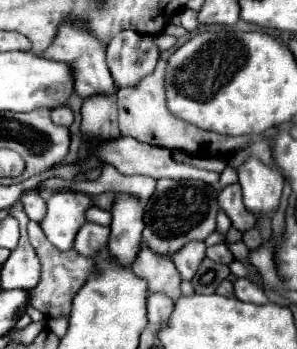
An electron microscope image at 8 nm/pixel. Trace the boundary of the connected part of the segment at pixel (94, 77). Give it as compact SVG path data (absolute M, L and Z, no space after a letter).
M65 23L65 25L61 25L53 45L45 51L43 57L69 63L77 75L77 95L87 99L93 95L115 95L113 77L111 77L107 63L105 63L105 49L107 49L107 45L101 43L99 39L95 39L85 29L77 29L77 27L71 27L69 23Z

